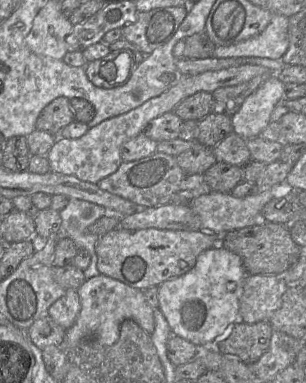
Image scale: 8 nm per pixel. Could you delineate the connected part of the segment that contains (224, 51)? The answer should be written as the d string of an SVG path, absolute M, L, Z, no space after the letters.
M271 16L270 23L257 36L229 46L216 46L212 57L258 57L281 60L288 49L288 17Z

